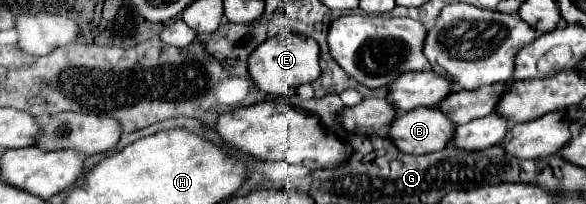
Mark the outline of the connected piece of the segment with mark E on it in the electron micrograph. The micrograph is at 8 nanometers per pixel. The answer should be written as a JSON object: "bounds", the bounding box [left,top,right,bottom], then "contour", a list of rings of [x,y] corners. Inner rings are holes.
{"bounds":[249,35,321,97],"contour":[[[301,35],[291,37],[271,37],[269,41],[261,43],[251,55],[249,55],[249,75],[259,91],[273,95],[273,97],[285,97],[289,95],[289,89],[299,87],[303,83],[313,83],[317,75],[321,73],[319,67],[319,45]]]}

